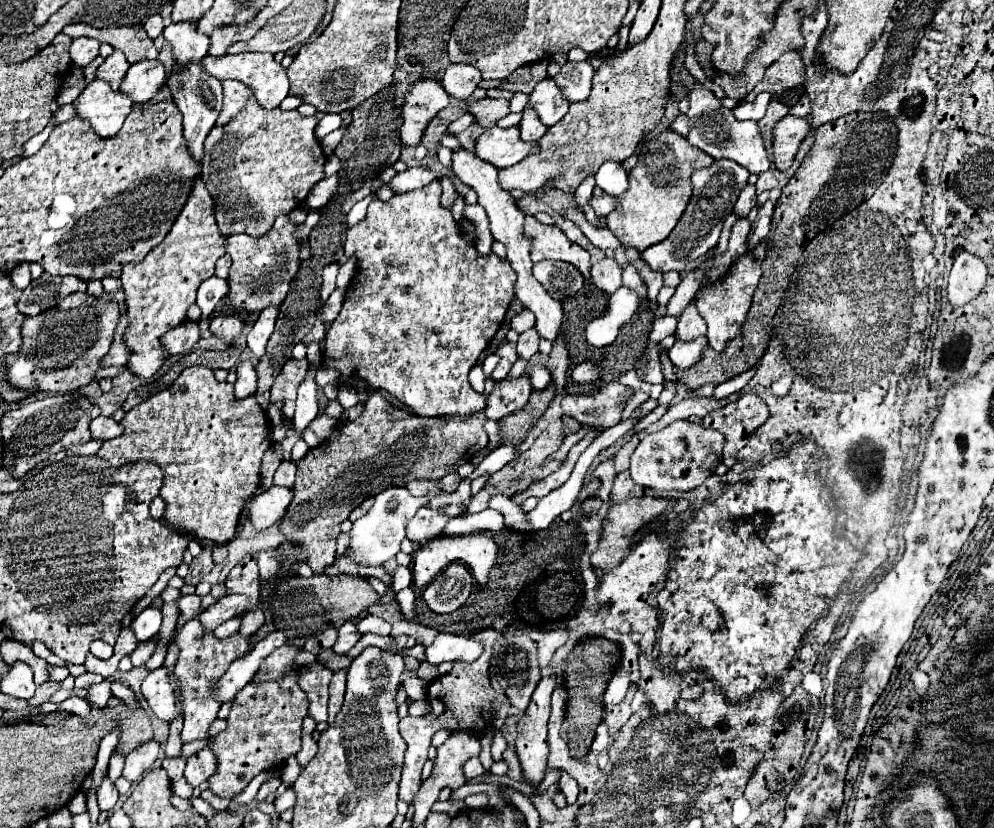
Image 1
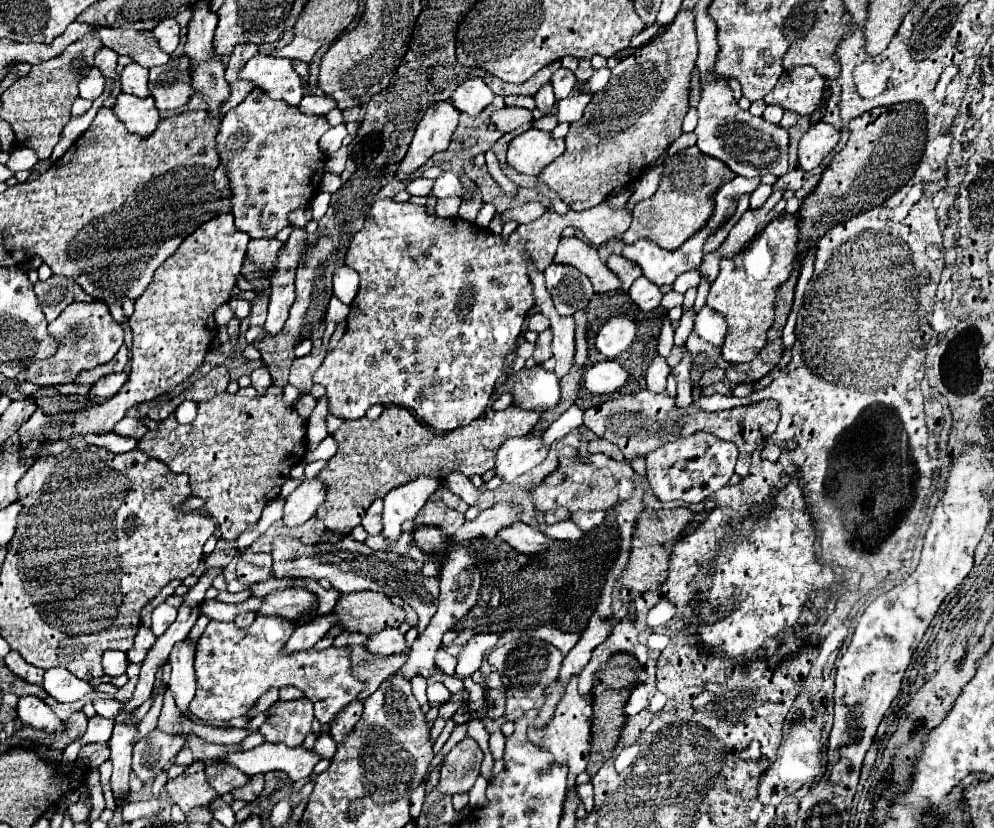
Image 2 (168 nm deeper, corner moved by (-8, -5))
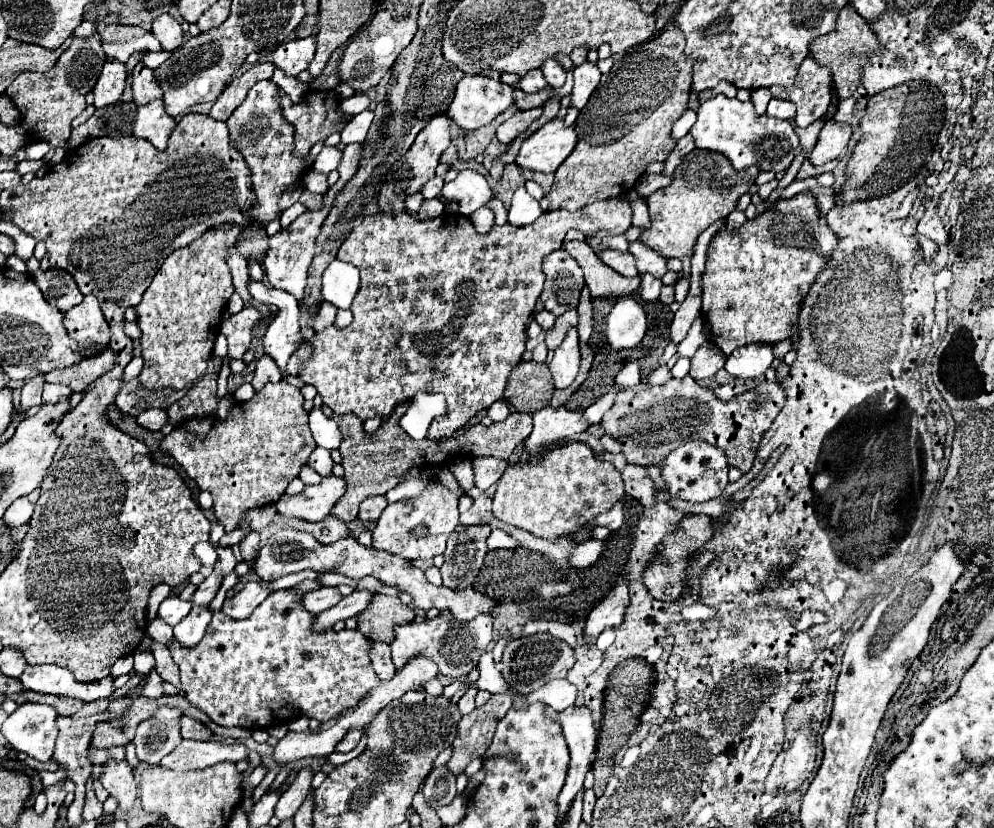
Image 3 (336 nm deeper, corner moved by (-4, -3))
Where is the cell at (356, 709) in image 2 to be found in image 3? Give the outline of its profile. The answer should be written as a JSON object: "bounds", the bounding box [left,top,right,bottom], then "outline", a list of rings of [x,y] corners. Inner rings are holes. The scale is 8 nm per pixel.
{"bounds":[336,729,362,751],"outline":[[[350,729],[344,737],[342,737],[342,741],[336,745],[336,751],[352,751],[356,745],[358,745],[358,741],[360,741],[360,737],[362,737],[362,731],[360,729]]]}

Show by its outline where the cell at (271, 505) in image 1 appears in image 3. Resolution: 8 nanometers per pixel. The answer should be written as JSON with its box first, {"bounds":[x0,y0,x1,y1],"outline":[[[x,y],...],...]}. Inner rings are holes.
{"bounds":[276,475,344,521],"outline":[[[328,475],[322,477],[318,485],[306,485],[298,495],[284,495],[276,509],[286,517],[296,517],[304,521],[322,521],[330,515],[330,507],[344,495],[344,479]]]}

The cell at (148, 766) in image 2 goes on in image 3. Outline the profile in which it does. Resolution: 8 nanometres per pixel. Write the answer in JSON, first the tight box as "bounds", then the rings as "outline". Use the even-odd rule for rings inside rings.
{"bounds":[134,707,182,765],"outline":[[[162,707],[150,719],[142,721],[136,729],[134,745],[138,761],[148,765],[158,765],[160,759],[176,749],[182,741],[180,737],[180,711]]]}

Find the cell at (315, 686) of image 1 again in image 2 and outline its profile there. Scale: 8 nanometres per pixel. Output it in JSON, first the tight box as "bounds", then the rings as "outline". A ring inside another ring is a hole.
{"bounds":[190,615,366,725],"outline":[[[258,615],[250,627],[236,627],[234,623],[222,623],[222,621],[210,621],[202,637],[196,645],[196,695],[190,703],[190,711],[200,721],[230,721],[234,717],[246,715],[258,699],[268,689],[282,689],[282,687],[298,687],[304,691],[306,699],[314,703],[316,717],[322,725],[326,725],[340,707],[352,703],[366,685],[352,675],[352,663],[350,663],[350,647],[328,647],[322,651],[304,649],[296,653],[282,653],[288,637],[296,625],[280,615]]]}

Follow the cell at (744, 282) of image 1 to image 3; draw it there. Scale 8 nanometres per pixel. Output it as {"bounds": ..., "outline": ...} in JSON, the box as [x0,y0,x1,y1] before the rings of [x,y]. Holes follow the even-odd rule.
{"bounds":[702,193,836,355],"outline":[[[800,193],[792,199],[780,199],[756,219],[746,221],[738,231],[718,231],[708,245],[706,271],[702,277],[702,315],[710,323],[710,339],[730,355],[734,349],[748,343],[776,343],[790,337],[792,325],[798,321],[800,303],[806,297],[810,285],[824,269],[824,261],[830,257],[836,245],[836,235],[826,227],[826,221],[816,209],[812,193]]]}

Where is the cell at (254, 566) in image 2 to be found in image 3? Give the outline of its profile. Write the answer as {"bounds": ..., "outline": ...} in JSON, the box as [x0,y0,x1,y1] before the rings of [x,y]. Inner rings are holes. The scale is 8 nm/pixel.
{"bounds":[240,533,260,571],"outline":[[[248,533],[242,541],[240,541],[240,553],[242,553],[242,559],[244,559],[244,563],[250,567],[250,571],[252,571],[252,565],[254,565],[254,561],[256,561],[256,555],[258,555],[258,541],[260,541],[260,537],[258,537],[258,533]]]}

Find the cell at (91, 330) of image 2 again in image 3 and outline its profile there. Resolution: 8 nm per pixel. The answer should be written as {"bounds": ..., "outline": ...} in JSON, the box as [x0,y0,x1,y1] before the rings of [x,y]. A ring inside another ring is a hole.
{"bounds":[64,295,110,347],"outline":[[[88,295],[84,301],[70,311],[64,313],[64,325],[68,329],[68,335],[74,337],[74,341],[82,347],[96,345],[110,345],[110,327],[100,311],[100,305],[96,297]]]}

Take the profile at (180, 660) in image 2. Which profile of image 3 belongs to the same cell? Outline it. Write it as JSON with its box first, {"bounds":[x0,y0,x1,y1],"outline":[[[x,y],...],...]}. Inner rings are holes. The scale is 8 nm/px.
{"bounds":[174,607,212,649],"outline":[[[194,607],[188,617],[184,617],[176,627],[174,627],[174,639],[184,647],[190,649],[200,643],[204,637],[204,631],[212,619],[212,613],[208,607]]]}

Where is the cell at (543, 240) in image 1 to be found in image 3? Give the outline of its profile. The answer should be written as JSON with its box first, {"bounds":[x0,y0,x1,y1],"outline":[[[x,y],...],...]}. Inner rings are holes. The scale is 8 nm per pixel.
{"bounds":[562,241,640,297],"outline":[[[564,241],[562,245],[582,267],[586,287],[592,297],[620,297],[620,295],[632,295],[638,285],[640,277],[624,277],[604,265],[598,255],[592,251],[592,247],[586,241]]]}

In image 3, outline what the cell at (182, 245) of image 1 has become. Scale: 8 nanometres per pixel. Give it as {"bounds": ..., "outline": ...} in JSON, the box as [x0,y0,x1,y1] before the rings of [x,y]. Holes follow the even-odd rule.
{"bounds":[134,225,244,389],"outline":[[[218,225],[210,229],[194,243],[172,251],[154,275],[142,301],[134,307],[138,315],[136,325],[142,331],[144,367],[138,381],[144,389],[184,389],[204,377],[214,341],[220,333],[222,311],[226,311],[234,293],[226,265],[228,249],[236,249],[236,241],[244,229],[244,225]]]}

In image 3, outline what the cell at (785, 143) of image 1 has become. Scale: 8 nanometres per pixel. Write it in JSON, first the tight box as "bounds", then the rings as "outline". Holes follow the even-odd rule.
{"bounds":[808,121,852,167],"outline":[[[826,121],[812,153],[808,155],[808,161],[818,167],[818,165],[824,165],[826,161],[836,159],[846,149],[850,137],[852,137],[852,127],[848,123]]]}

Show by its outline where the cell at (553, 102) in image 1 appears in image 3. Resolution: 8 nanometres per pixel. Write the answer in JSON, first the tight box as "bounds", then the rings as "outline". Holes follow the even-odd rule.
{"bounds":[570,63,600,109],"outline":[[[582,63],[582,67],[574,69],[574,87],[570,93],[570,107],[582,109],[588,103],[588,97],[596,89],[600,81],[600,71],[592,63]]]}

